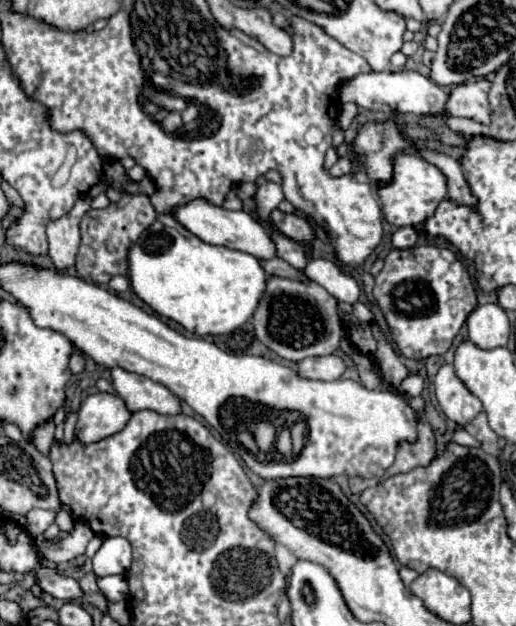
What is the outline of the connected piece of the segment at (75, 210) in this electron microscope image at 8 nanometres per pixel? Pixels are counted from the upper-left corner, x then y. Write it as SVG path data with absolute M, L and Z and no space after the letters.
M83 196L75 202L75 206L65 216L61 216L49 224L49 230L47 230L49 258L53 260L55 268L61 272L75 264L77 248L81 242L79 222L89 208L91 208L91 198Z

